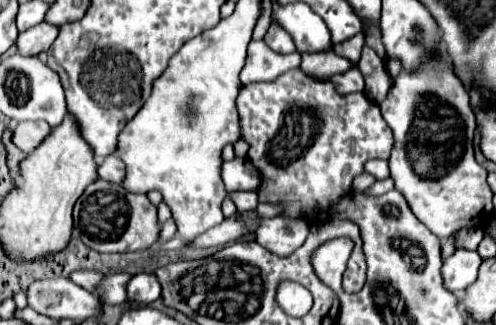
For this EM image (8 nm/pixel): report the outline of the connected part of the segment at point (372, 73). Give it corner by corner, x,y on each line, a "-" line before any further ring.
364,47
360,63
358,63
358,69
362,71
362,75
366,79
366,93
368,93
368,97
372,101
380,103
388,95
388,91
392,87
392,77
388,75
384,59
380,59
374,53
374,49

